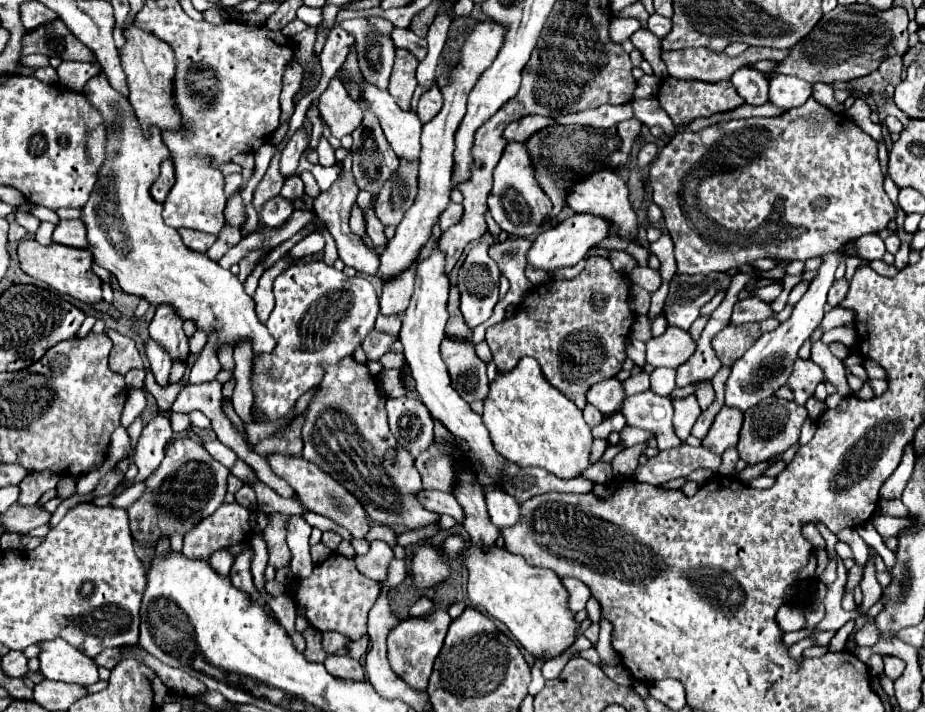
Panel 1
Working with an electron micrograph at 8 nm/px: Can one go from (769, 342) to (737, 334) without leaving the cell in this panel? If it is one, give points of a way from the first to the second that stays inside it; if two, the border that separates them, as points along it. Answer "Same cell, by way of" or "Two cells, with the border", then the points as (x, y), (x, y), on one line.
Two cells, with the border (756, 340), (758, 340), (762, 334), (769, 333), (770, 331), (774, 331), (774, 329), (777, 329), (780, 323)

